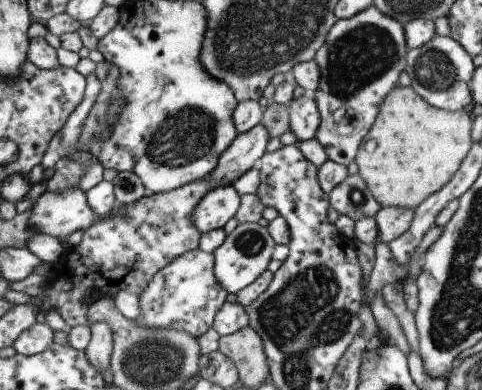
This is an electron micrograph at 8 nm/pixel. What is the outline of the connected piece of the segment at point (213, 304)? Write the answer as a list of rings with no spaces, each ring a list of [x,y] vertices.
[[[201,249],[178,257],[165,269],[158,271],[143,295],[139,297],[142,314],[135,321],[147,329],[147,333],[152,331],[152,327],[171,328],[201,337],[214,327],[218,311],[230,297],[222,283],[219,283],[215,268],[214,253],[204,252]]]

